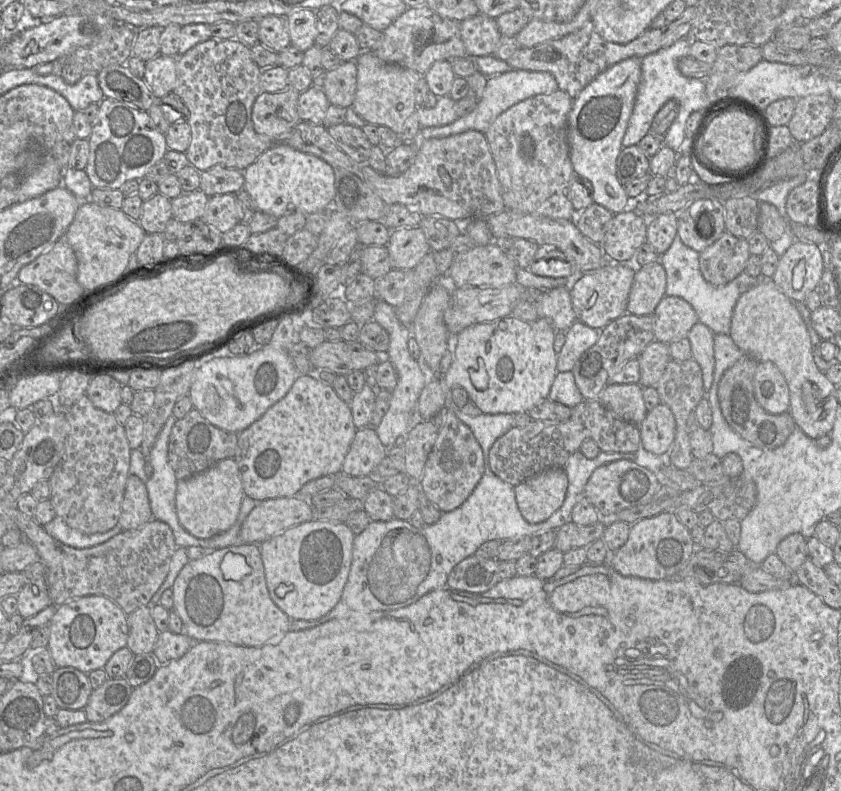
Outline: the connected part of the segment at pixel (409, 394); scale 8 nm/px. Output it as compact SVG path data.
M376 301L373 320L383 327L389 335L390 343L386 358L392 363L397 373L397 384L392 390L390 406L380 424L374 427L376 433L386 448L392 447L396 440L406 435L412 425L412 413L417 404L418 398L428 383L427 377L423 374L418 362L408 351L408 340L410 330L403 326L396 317L394 307L384 301Z

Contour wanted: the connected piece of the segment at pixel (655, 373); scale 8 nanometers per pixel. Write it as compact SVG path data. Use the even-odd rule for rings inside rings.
M654 340L637 357L640 366L639 384L645 388L654 386L672 359L669 344Z

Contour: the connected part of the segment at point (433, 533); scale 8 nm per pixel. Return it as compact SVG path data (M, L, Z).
M456 406L453 412L471 429L483 451L485 471L473 492L458 508L442 513L437 522L423 528L416 528L409 521L396 518L388 521L372 520L354 538L350 572L339 602L328 614L317 620L291 620L290 631L310 629L336 618L399 609L416 602L433 590L447 587L452 569L462 560L474 555L485 542L533 537L547 531L556 531L571 522L572 509L584 497L584 487L593 471L616 460L633 461L636 456L635 452L600 451L595 458L588 459L580 450L576 451L563 467L568 478L563 504L546 521L532 524L520 513L515 486L497 477L489 466L489 451L499 437L514 428L515 414L469 416Z

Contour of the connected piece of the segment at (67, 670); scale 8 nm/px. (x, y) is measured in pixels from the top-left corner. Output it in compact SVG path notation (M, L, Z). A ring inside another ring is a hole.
M61 667L51 674L51 695L60 709L85 708L94 690L88 673L74 667Z

